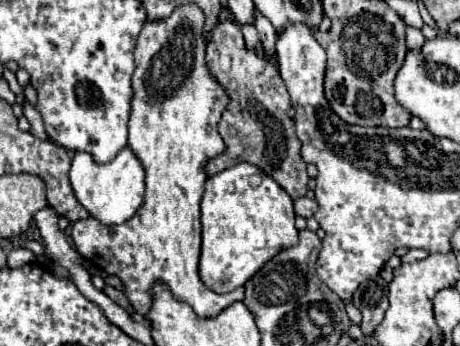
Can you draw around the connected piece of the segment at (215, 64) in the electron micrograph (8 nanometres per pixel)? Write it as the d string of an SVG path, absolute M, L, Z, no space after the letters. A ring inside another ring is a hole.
M218 22L214 28L206 46L206 64L210 76L224 86L230 98L218 122L218 132L226 144L226 150L206 164L206 174L214 176L234 164L248 162L276 180L290 194L290 198L306 196L306 162L300 156L300 140L296 138L294 122L286 116L290 96L278 68L256 50L246 50L240 26L232 22Z

